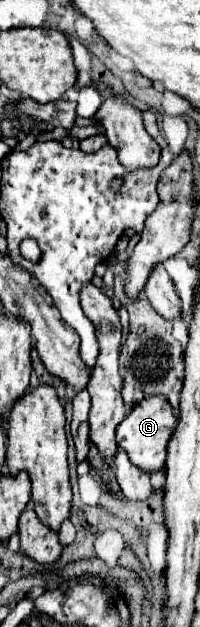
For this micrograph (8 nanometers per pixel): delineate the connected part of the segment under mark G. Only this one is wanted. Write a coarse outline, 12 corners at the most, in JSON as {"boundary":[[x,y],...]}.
{"boundary":[[168,399],[140,401],[116,429],[146,473],[164,469],[176,427]]}

